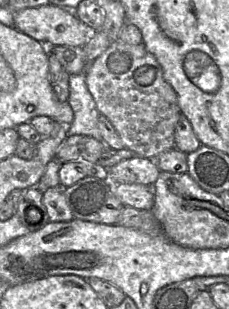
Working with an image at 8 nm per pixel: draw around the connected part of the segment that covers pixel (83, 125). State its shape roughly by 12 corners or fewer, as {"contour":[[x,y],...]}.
{"contour":[[85,67],[70,75],[69,136],[103,141],[100,112],[87,88]]}

